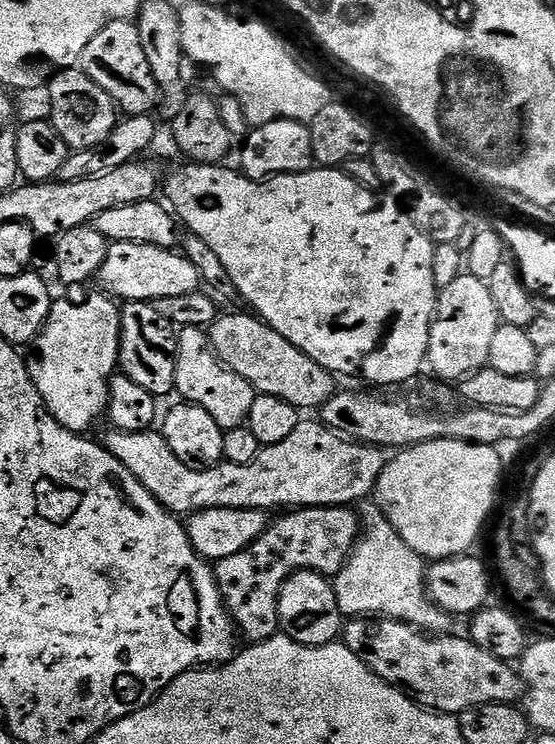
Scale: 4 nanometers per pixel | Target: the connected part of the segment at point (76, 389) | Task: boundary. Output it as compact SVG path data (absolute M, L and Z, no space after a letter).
M99 295L80 301L57 299L34 341L36 353L27 361L28 373L49 414L66 430L81 434L107 413L108 384L120 363L122 308L111 295Z

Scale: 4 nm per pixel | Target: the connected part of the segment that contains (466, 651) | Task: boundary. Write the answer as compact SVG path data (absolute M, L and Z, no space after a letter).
M352 618L342 629L342 642L351 652L361 656L374 674L378 674L387 684L394 684L409 693L421 708L459 714L483 704L515 705L516 699L525 695L524 678L509 661L482 650L471 638L448 635L429 634L401 620L385 619L381 622L376 618Z

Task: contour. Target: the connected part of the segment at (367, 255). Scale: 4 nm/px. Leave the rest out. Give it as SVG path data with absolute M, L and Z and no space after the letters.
M195 162L185 163L185 168L180 168L177 172L172 172L166 176L166 183L163 185L162 192L168 195L167 203L170 205L171 211L178 217L179 223L188 227L187 231L191 235L202 238L202 242L206 242L206 246L210 246L210 250L214 250L214 254L218 254L218 259L222 261L222 266L226 270L226 274L232 280L233 289L249 304L247 307L251 309L255 315L259 316L264 323L269 324L274 330L278 330L278 334L282 334L282 338L286 338L286 342L290 342L294 346L298 346L298 350L302 350L302 354L306 354L314 362L318 362L318 366L328 369L333 374L344 376L361 376L364 380L369 380L372 384L404 384L407 380L412 380L420 372L420 367L425 367L428 359L428 343L430 342L430 330L432 329L432 322L436 315L436 301L438 299L438 289L434 282L434 250L436 245L433 244L429 236L416 225L415 220L412 219L411 211L405 210L395 199L387 198L383 200L371 188L362 187L357 180L350 178L348 173L340 168L325 168L323 166L313 166L306 172L299 172L298 174L290 174L286 178L283 176L273 176L271 180L259 181L250 180L247 176L241 174L239 171L224 168L228 166L221 166L220 164L197 164Z

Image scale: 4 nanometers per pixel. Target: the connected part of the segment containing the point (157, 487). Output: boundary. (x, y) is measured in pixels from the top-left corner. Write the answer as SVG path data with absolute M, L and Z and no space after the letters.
M316 418L301 419L290 438L261 447L258 458L246 466L227 462L211 466L183 464L156 430L108 430L102 443L134 478L138 478L138 482L146 486L146 490L150 490L152 497L173 514L191 514L207 508L295 510L352 506L355 500L367 501L375 493L386 463L385 449L345 438Z

